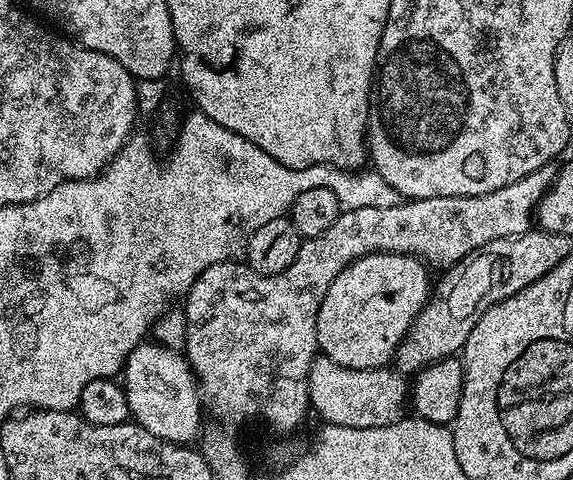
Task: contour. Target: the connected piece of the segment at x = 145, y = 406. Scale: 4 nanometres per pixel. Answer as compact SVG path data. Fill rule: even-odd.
M143 343L134 348L126 357L124 366L124 388L133 424L144 427L144 431L152 431L160 439L170 441L173 445L189 446L199 440L204 428L204 406L202 395L198 391L198 379L189 361L177 349L157 343Z

